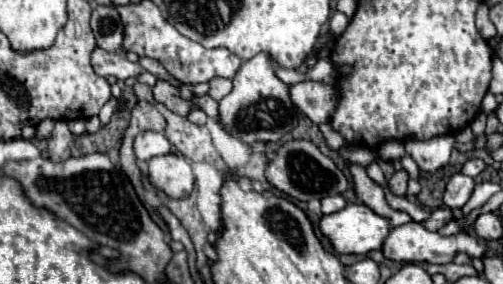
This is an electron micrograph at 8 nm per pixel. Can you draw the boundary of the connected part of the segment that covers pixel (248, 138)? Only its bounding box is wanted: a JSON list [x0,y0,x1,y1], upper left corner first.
[220,53,304,143]

